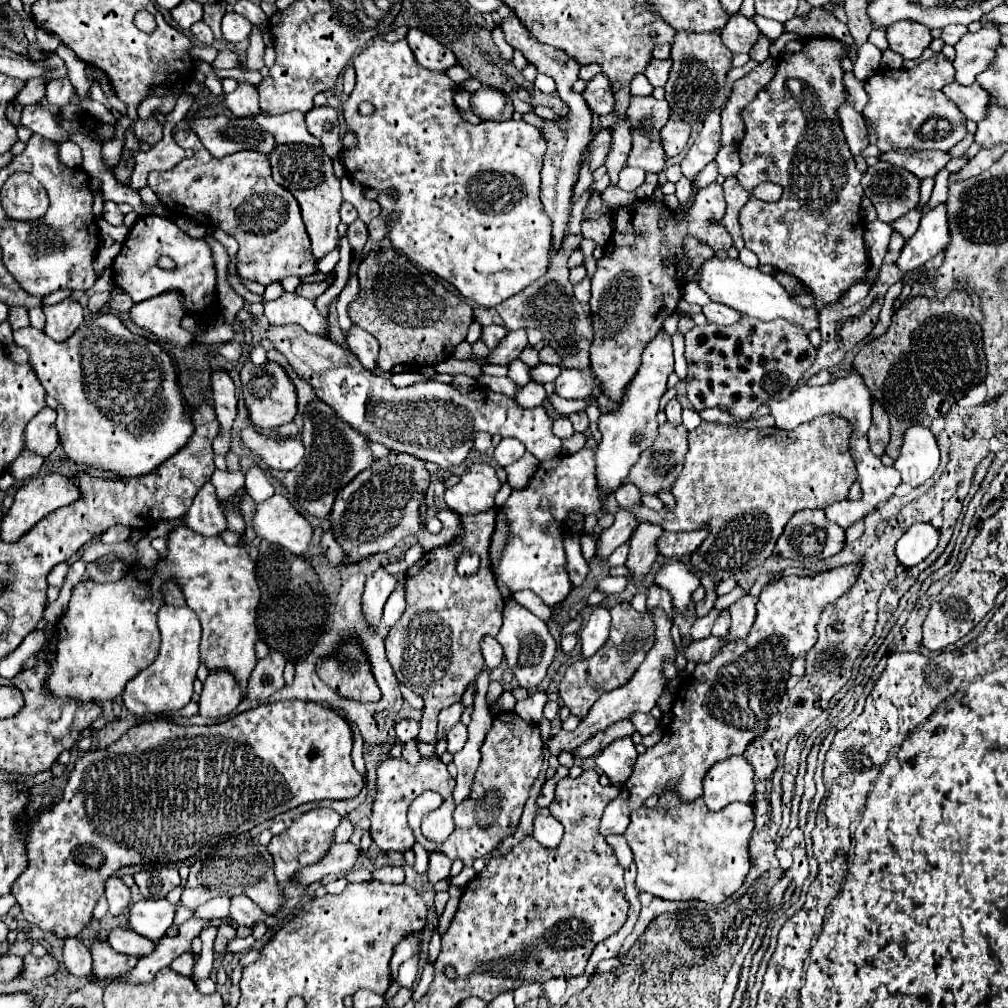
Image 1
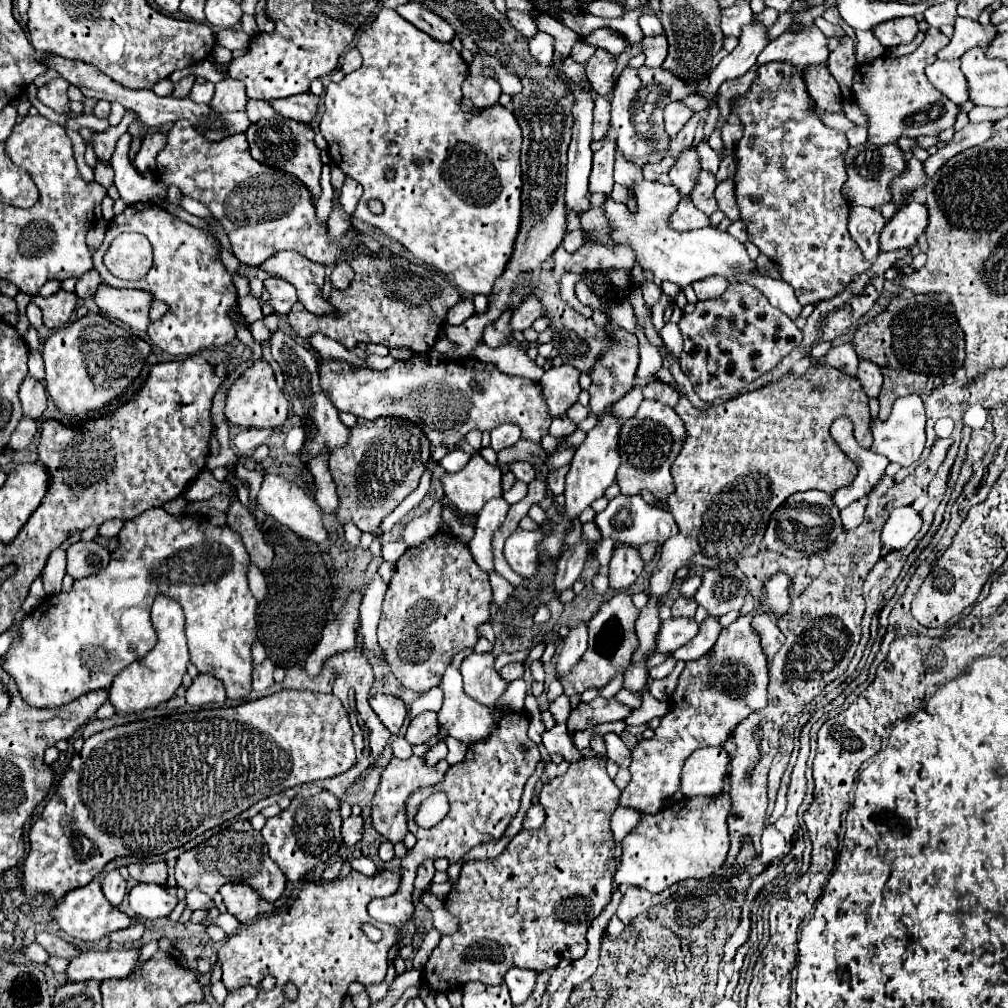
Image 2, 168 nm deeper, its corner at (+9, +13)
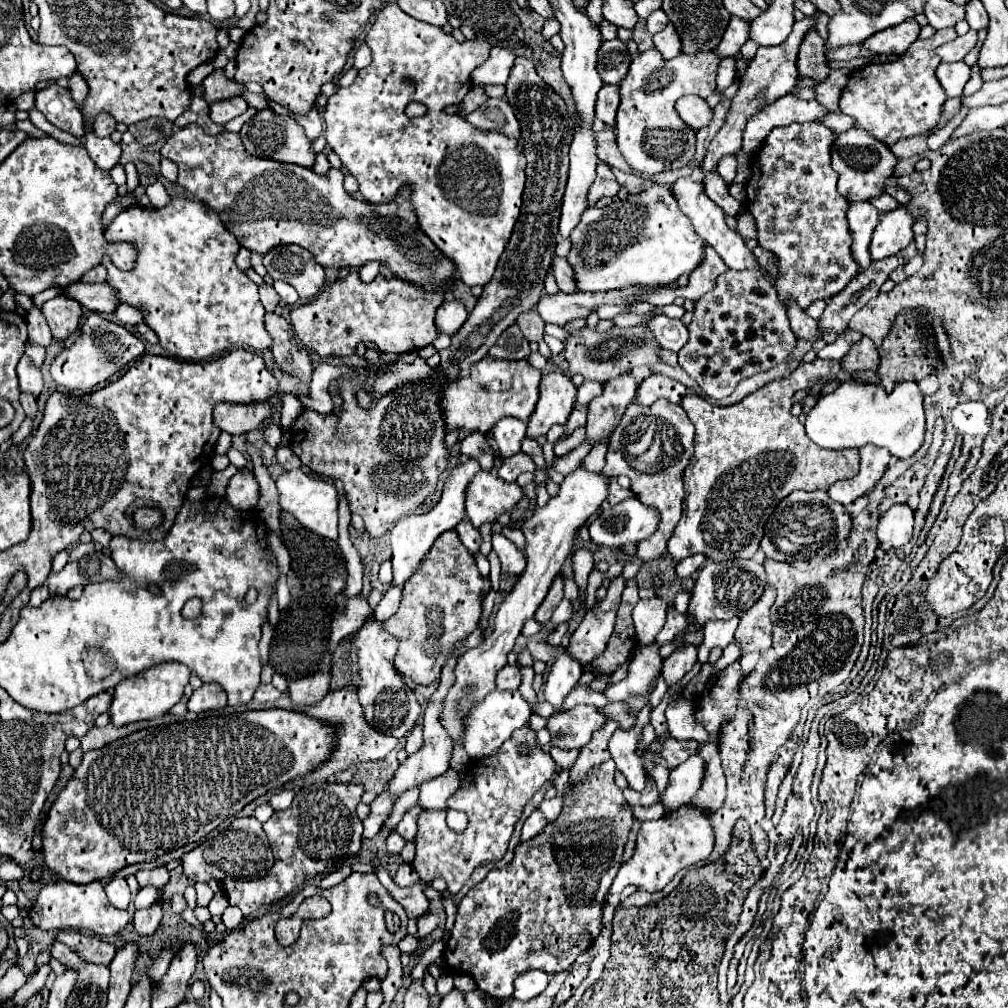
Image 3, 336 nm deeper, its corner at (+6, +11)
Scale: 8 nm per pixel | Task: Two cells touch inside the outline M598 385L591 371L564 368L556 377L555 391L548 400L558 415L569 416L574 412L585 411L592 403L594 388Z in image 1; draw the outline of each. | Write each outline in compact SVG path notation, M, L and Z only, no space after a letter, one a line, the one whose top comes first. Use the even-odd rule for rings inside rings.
M564 368L556 377L555 392L561 398L585 402L592 400L594 388L598 385L591 371Z
M555 391L553 394L549 394L548 400L551 402L552 406L554 406L558 415L565 414L567 417L574 412L585 411L585 408L590 406L590 403L592 403L592 400L587 400L585 402L584 400L577 401L561 398Z

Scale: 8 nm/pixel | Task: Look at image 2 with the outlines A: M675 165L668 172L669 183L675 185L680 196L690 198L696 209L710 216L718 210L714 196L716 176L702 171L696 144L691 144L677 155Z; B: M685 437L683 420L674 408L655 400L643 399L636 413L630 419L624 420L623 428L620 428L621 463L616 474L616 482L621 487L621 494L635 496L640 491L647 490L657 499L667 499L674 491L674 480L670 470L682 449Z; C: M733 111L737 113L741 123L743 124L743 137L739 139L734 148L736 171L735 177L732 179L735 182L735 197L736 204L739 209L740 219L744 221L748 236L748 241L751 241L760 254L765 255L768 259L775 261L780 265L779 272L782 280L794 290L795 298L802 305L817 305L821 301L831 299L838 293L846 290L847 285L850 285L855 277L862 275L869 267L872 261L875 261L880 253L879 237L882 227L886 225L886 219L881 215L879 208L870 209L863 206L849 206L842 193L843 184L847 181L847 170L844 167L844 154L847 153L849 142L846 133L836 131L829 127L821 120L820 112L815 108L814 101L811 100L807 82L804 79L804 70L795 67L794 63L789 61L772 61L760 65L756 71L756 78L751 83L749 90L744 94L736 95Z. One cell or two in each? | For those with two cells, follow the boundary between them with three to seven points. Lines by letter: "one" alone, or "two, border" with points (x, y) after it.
A: two, border (701, 170), (690, 191), (690, 197)
B: one
C: two, border (850, 206), (847, 223), (848, 234), (862, 255), (871, 262)

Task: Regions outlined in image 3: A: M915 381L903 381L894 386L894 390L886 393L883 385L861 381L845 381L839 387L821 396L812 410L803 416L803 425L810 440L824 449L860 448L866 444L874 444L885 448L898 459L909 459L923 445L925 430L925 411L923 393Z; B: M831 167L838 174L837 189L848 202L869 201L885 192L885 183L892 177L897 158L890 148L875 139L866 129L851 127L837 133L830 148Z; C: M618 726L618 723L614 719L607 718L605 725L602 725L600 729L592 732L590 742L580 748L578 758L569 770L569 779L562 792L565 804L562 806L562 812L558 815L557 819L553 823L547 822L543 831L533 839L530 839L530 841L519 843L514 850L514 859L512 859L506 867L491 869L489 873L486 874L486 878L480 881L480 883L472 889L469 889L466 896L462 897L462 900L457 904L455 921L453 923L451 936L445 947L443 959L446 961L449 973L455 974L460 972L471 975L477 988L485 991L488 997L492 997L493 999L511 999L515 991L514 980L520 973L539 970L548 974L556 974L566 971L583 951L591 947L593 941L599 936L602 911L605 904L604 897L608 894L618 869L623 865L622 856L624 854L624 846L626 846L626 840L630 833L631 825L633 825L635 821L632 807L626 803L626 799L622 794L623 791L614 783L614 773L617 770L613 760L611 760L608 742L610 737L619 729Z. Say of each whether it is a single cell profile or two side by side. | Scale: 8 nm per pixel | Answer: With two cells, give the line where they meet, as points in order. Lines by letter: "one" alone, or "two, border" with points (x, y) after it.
A: one
B: one
C: two, border (610, 760), (608, 759), (593, 769), (564, 799)

